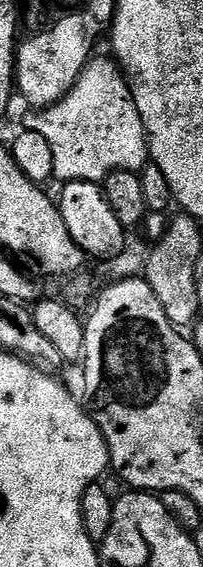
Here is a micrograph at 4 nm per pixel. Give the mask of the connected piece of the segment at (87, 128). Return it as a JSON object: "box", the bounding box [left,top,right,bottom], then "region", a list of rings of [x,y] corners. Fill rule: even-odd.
{"box":[27,56,150,183],"region":[[[94,56],[64,99],[34,113],[37,114],[27,122],[28,128],[39,132],[50,143],[54,155],[53,176],[58,182],[101,183],[115,171],[140,174],[150,164],[149,140],[143,119],[139,119],[139,107],[135,107],[125,74],[112,56]]]}

